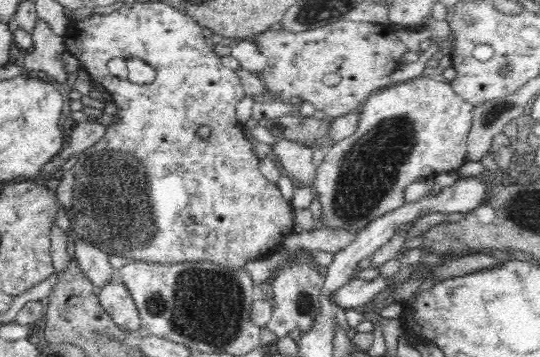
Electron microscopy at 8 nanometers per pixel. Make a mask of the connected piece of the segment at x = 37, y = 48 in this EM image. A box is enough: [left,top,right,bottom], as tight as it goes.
[22,18,68,83]

